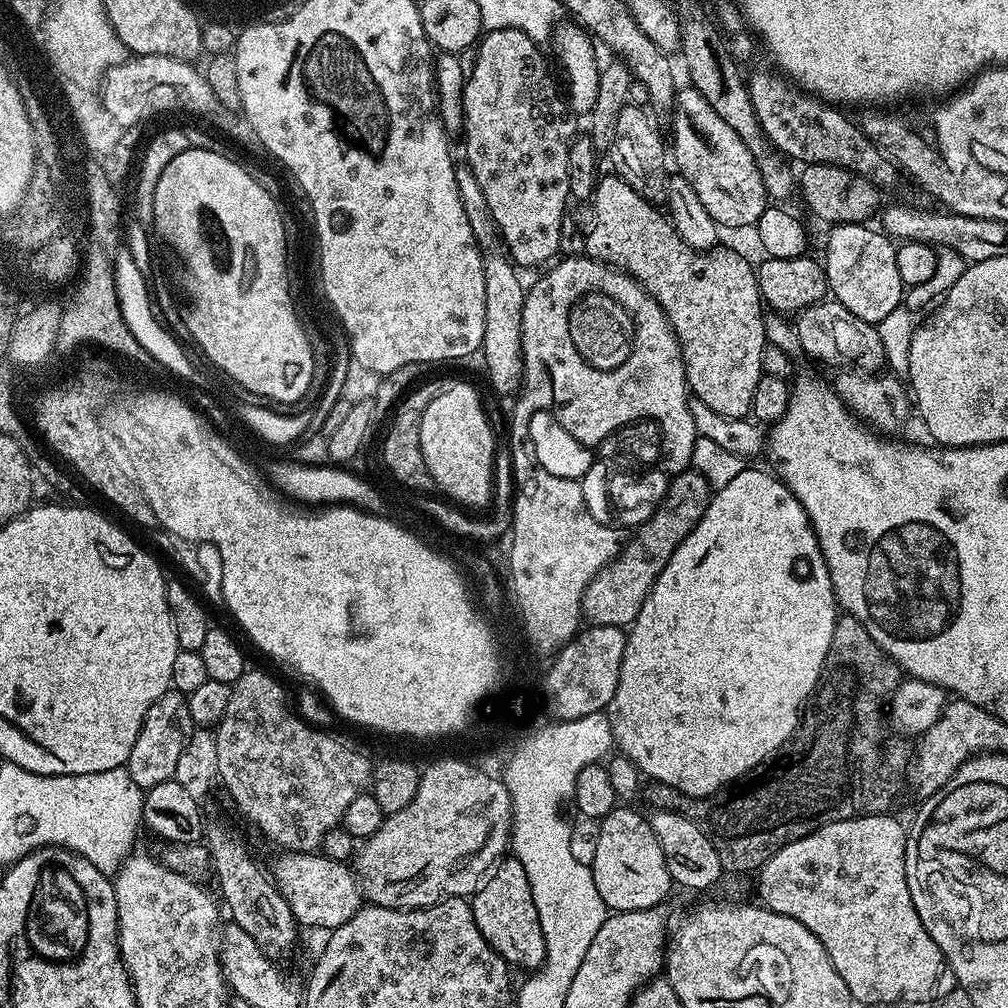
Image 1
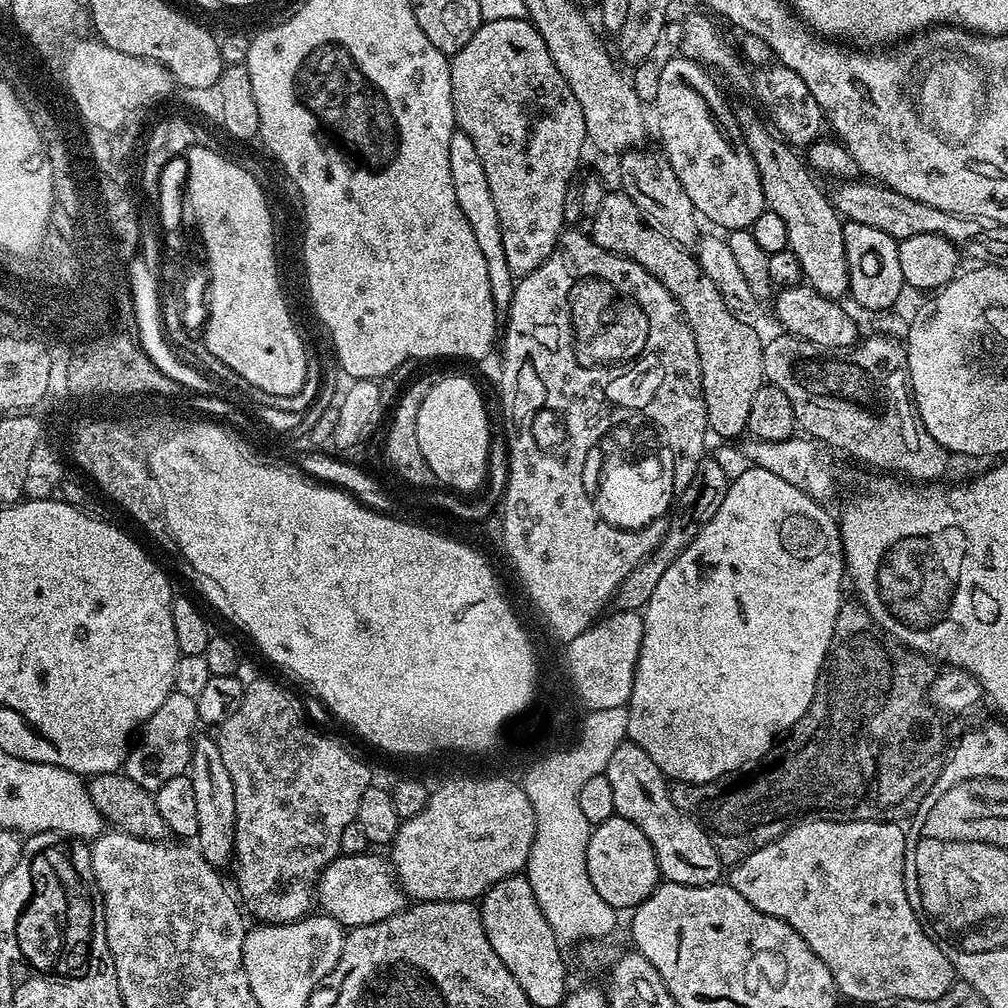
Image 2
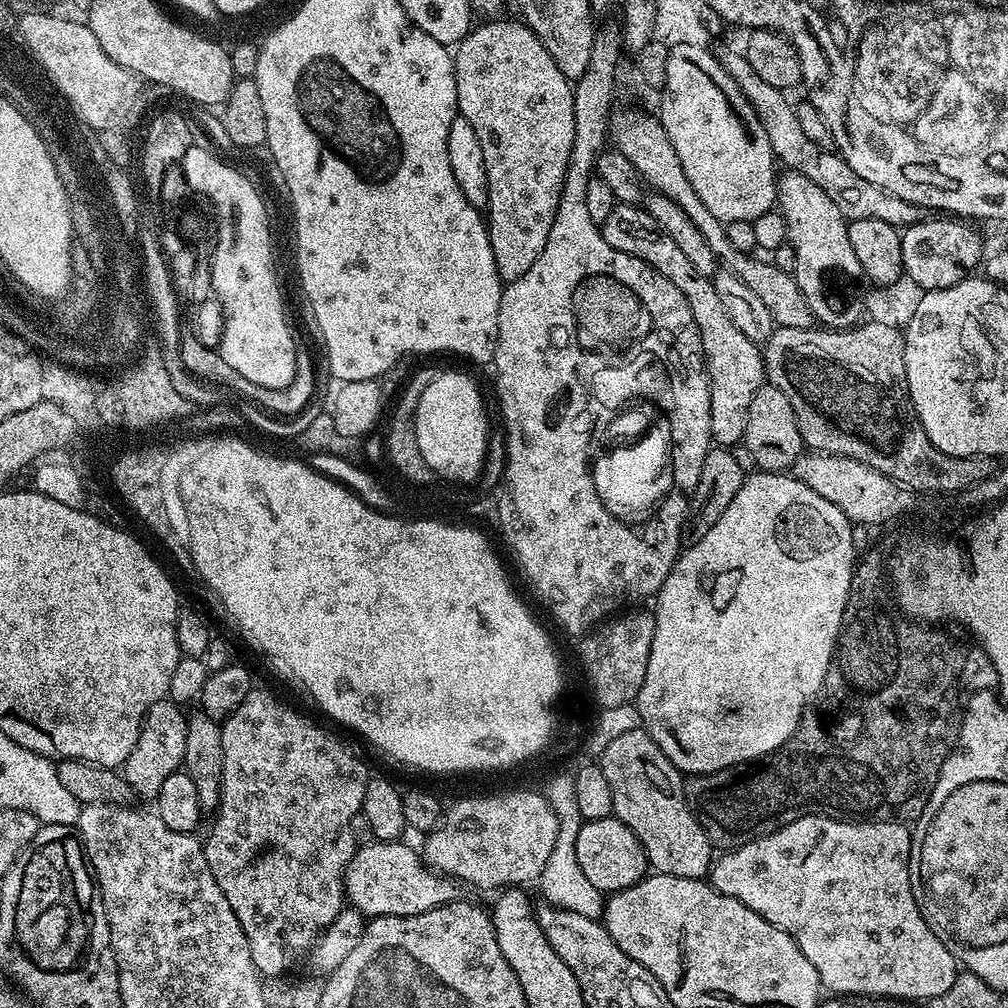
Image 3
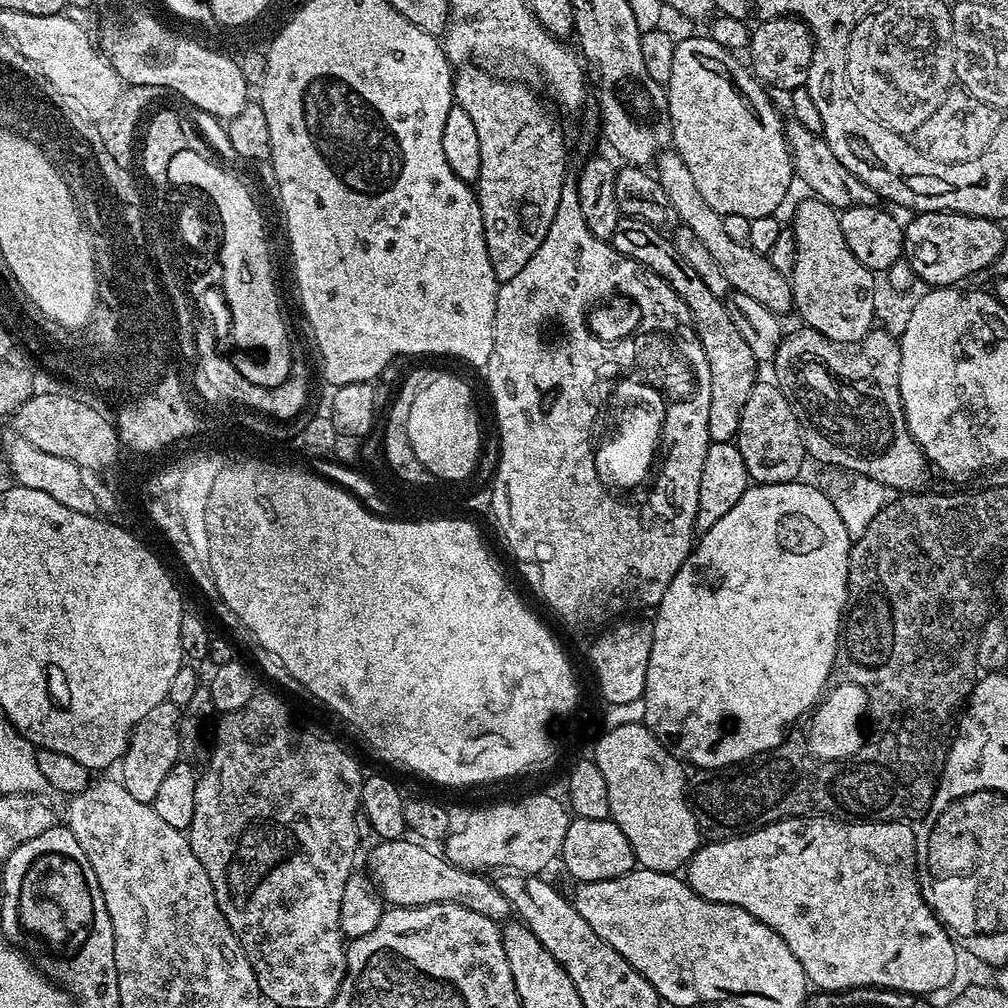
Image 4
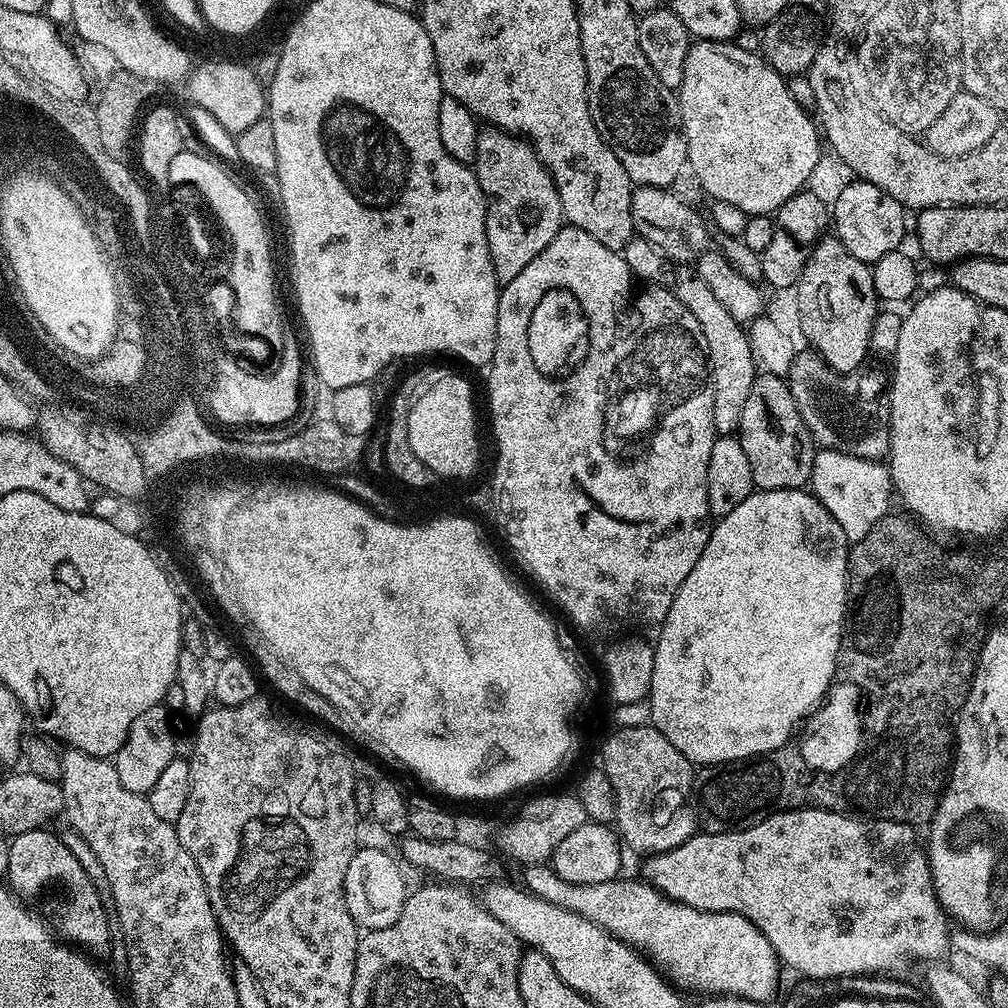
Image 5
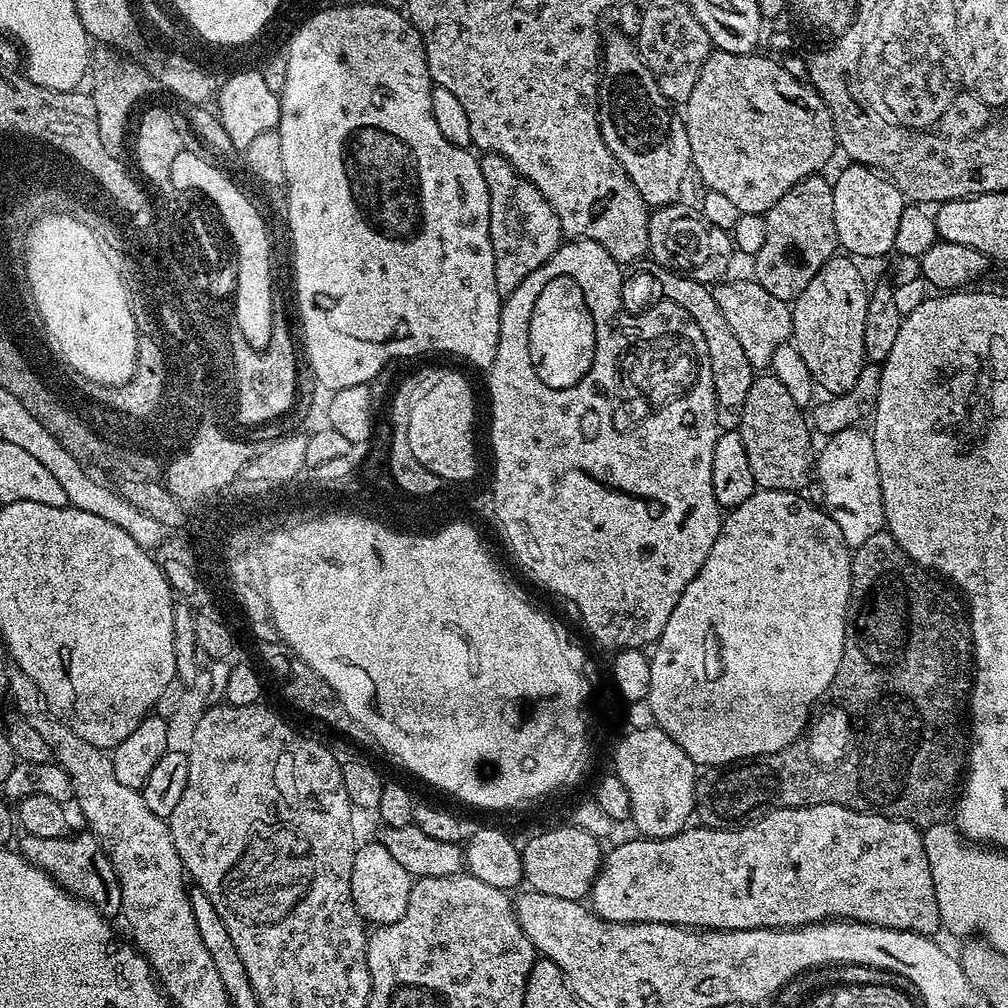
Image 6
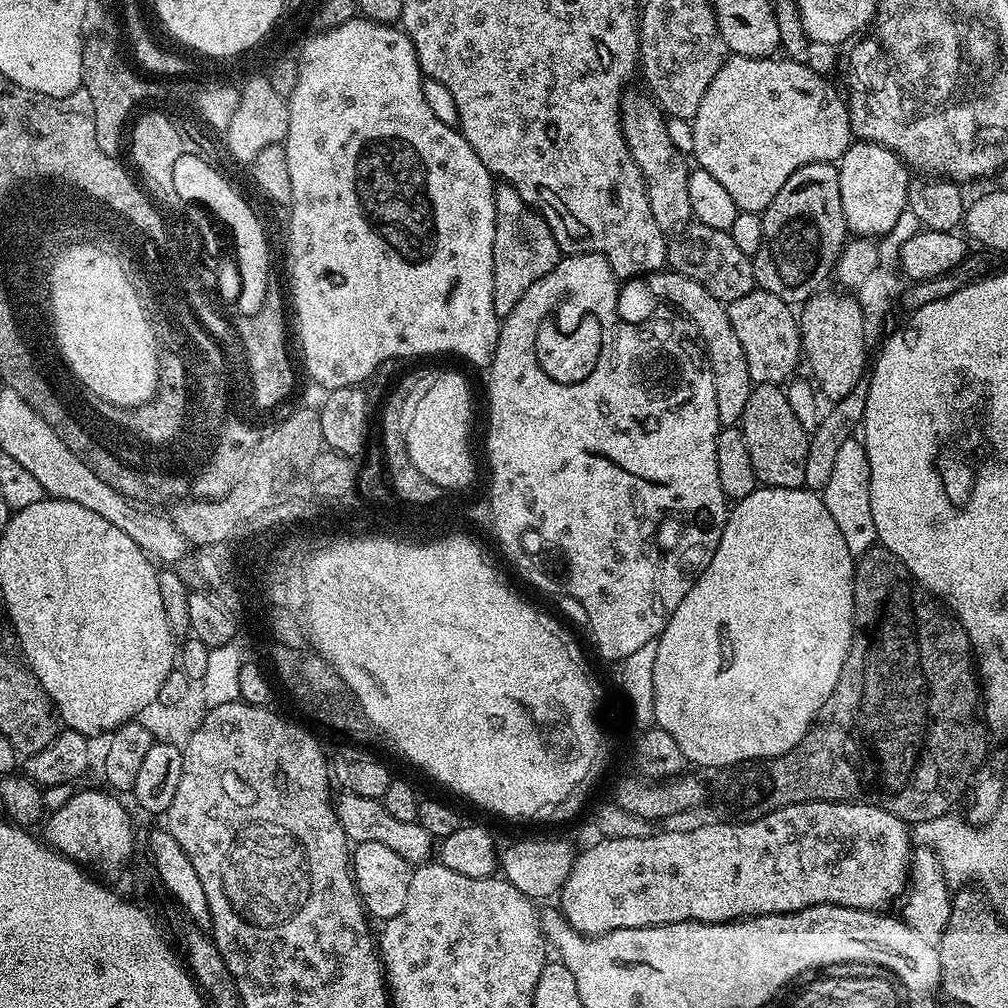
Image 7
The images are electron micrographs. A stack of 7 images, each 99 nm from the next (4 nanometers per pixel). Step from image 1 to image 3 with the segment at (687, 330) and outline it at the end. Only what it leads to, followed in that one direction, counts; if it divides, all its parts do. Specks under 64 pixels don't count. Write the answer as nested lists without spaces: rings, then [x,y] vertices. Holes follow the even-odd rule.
[[[617,203],[610,210],[610,216],[602,225],[606,242],[614,250],[622,250],[634,258],[649,264],[662,278],[674,282],[682,290],[682,298],[694,314],[694,322],[700,331],[704,347],[704,362],[708,366],[708,382],[712,385],[712,405],[710,406],[710,434],[716,446],[736,446],[743,441],[746,430],[746,414],[750,414],[750,398],[760,385],[765,383],[764,358],[759,343],[748,340],[746,335],[730,322],[722,308],[721,299],[715,293],[713,281],[707,276],[698,276],[694,265],[687,260],[686,254],[675,244],[674,238],[666,234],[654,222],[654,218],[643,207],[635,203]]]

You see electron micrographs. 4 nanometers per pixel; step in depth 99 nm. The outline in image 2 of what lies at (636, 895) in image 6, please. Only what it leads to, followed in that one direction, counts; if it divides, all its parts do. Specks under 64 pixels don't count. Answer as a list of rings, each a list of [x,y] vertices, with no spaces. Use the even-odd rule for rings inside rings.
[[[805,818],[784,835],[779,836],[774,842],[754,850],[731,869],[730,883],[733,888],[750,902],[758,910],[778,918],[782,922],[795,928],[796,933],[808,943],[810,950],[826,962],[830,974],[836,983],[837,993],[841,997],[849,996],[852,1000],[861,1000],[864,1004],[876,1004],[879,1000],[894,1002],[898,998],[914,998],[915,1000],[929,1000],[930,998],[942,998],[946,990],[950,990],[957,974],[952,969],[952,963],[942,954],[942,950],[936,942],[930,938],[930,934],[924,929],[924,923],[918,918],[914,906],[910,906],[910,898],[906,894],[906,882],[904,881],[904,855],[906,854],[906,832],[903,827],[896,824],[887,824],[887,819],[877,818],[874,820],[830,820],[827,818]]]

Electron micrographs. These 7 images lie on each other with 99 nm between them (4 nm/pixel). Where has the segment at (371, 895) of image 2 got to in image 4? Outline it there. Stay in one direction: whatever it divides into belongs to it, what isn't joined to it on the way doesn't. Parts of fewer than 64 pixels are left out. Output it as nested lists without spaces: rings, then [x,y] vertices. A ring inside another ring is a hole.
[[[401,838],[399,840],[380,840],[377,848],[373,850],[372,857],[368,860],[368,868],[372,871],[371,883],[377,884],[379,895],[391,907],[394,908],[421,908],[431,904],[457,904],[474,910],[474,914],[486,914],[486,918],[497,922],[504,922],[513,915],[512,904],[498,890],[498,886],[487,875],[479,872],[467,872],[465,868],[454,866],[439,851],[431,852],[431,847],[417,842],[412,838]]]

